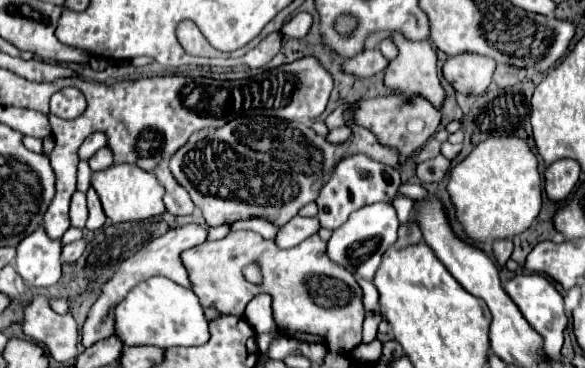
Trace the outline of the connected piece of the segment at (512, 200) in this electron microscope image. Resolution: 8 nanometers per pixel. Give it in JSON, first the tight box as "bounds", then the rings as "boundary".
{"bounds":[448,136,542,242],"boundary":[[[490,136],[450,170],[448,192],[466,234],[476,242],[486,242],[512,238],[536,220],[542,206],[540,184],[538,158],[526,140],[518,136]]]}

